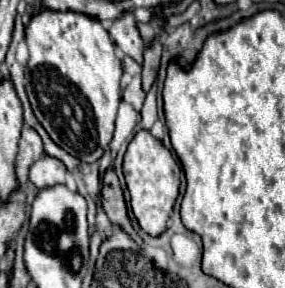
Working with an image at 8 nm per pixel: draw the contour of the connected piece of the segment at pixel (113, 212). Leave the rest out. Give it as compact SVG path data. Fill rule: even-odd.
M108 171L104 175L104 189L102 189L102 207L108 215L110 221L114 221L116 225L120 225L138 245L144 245L142 237L134 231L132 221L128 217L128 207L126 207L126 199L124 199L124 191L120 187L120 181L116 177L114 171Z

